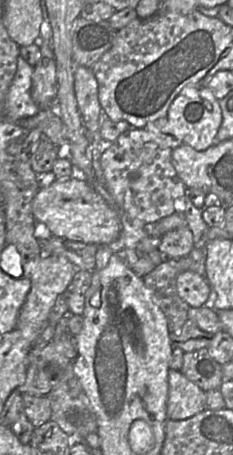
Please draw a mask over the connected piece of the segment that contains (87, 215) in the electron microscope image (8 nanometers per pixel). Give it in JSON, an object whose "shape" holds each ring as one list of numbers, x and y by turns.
{"shape":[[82,176,55,180,39,189,32,201,35,221,44,225,54,237,95,245,111,245,121,232,119,215]]}

